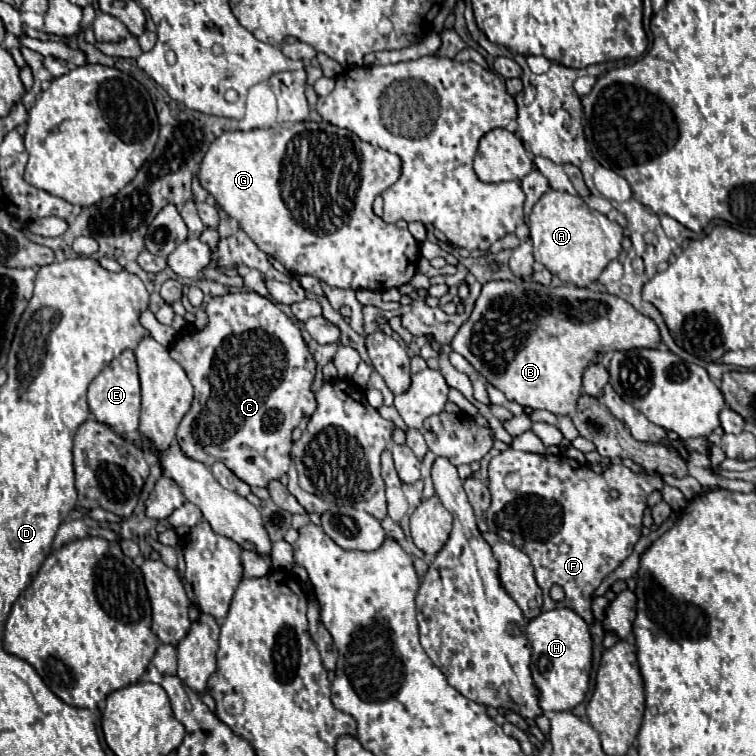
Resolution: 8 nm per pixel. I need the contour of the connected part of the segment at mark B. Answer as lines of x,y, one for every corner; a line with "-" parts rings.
487,282
483,284
481,296
469,320
459,328
451,348
459,352
469,364
497,390
501,390
509,400
529,406
533,410
549,410
555,416
567,416
575,412
575,404
581,390
581,376
587,364
599,352
611,350
633,350
633,348
657,348
661,344
661,334
657,324
637,312
627,300
595,292
591,288
577,288
565,284
559,288
543,286
539,282

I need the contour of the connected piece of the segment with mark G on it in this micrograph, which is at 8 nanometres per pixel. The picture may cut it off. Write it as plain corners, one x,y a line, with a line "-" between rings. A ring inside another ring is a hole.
299,122
293,128
257,128
257,130
249,130
249,132
241,132
241,130
233,130
233,132
223,132
223,136
215,138
209,146
209,150
203,156
201,168
199,168
199,184
217,200
217,204
239,222
241,230
247,232
247,236
259,246
259,250
263,250
267,256
273,256
275,260
279,260
291,274
301,276
301,274
309,274
315,276
323,282
327,282
329,286
337,286
337,288
351,288
351,290
359,290
359,288
367,288
367,290
377,290
377,292
385,292
389,288
399,288
401,284
407,284
413,274
417,272
417,262
419,262
419,246
415,242
415,238
409,234
409,230
401,230
395,224
387,224
383,222
379,216
375,216
373,212
373,200
375,196
379,196
383,190
387,190
391,184
395,184
401,176
401,160
399,156
379,148
379,146
371,146
363,140
359,140
353,132
349,130
341,130
329,122

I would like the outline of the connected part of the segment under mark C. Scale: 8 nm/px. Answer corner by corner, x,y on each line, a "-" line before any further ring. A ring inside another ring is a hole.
253,290
215,296
205,306
205,312
205,328
181,332
169,348
171,358
181,364
195,388
193,404
179,424
177,442
185,456
205,466
221,460
249,486
267,486
271,480
279,480
289,470
293,428
303,416
313,414
317,406
315,394
311,390
317,362
293,320
277,304
-
199,422
233,422
233,428
203,428

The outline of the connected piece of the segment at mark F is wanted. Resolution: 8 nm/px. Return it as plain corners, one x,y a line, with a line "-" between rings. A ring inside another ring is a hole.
507,448
489,462
491,506
485,512
485,522
491,532
499,534
509,544
515,544
531,558
537,584
543,590
543,610
571,608
587,624
593,624
591,596
603,578
613,572
627,556
631,556
633,546
641,538
641,518
643,510
647,508
647,498
659,488
663,488
663,480
659,476
633,472
623,464
609,464
601,474
595,474
591,468
581,466
563,454
547,456
-
611,488
619,492
619,498
609,496
-
553,584
559,584
565,590
563,602
553,602
549,598

